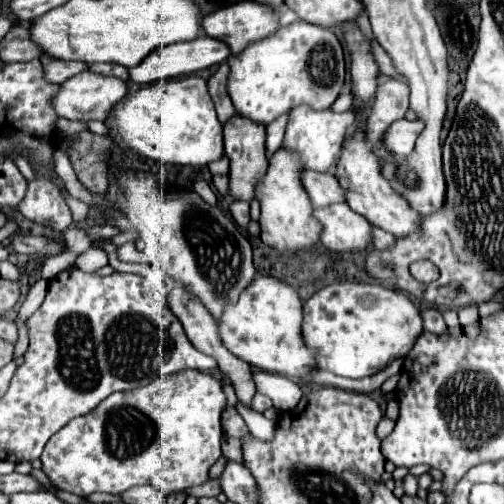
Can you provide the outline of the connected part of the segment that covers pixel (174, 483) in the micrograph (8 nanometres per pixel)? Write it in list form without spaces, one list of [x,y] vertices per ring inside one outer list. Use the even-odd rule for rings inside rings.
[[[178,371],[174,375],[158,377],[146,387],[112,393],[94,411],[64,425],[62,431],[58,431],[54,439],[46,443],[40,457],[44,473],[58,489],[82,497],[88,497],[96,491],[120,495],[138,485],[152,485],[164,495],[170,495],[188,487],[202,485],[208,481],[210,467],[222,455],[220,415],[224,411],[224,405],[226,395],[222,391],[222,381],[202,371]]]

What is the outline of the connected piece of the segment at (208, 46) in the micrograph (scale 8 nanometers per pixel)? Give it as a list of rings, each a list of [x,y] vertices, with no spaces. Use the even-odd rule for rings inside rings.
[[[200,35],[200,37],[192,39],[192,41],[172,43],[172,45],[154,49],[142,63],[138,63],[136,67],[130,67],[128,75],[130,75],[130,81],[134,81],[134,83],[154,83],[154,81],[162,81],[162,79],[190,75],[194,71],[224,63],[228,57],[230,57],[230,51],[228,51],[228,47],[222,41],[212,39],[208,35]]]

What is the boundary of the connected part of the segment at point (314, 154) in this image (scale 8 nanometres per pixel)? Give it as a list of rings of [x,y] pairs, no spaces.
[[[298,105],[290,111],[288,115],[288,127],[286,127],[286,137],[284,137],[284,147],[296,149],[302,155],[304,167],[314,169],[314,171],[330,171],[336,165],[336,159],[340,157],[340,149],[346,137],[346,131],[354,123],[354,111],[344,111],[344,113],[334,113],[332,109],[326,111],[316,111],[308,105]]]

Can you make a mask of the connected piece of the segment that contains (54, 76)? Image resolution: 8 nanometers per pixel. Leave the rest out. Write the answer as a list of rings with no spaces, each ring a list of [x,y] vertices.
[[[46,61],[46,79],[50,79],[52,83],[64,83],[70,77],[86,71],[90,65],[84,61]]]

